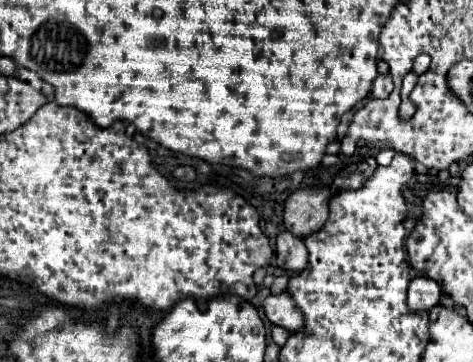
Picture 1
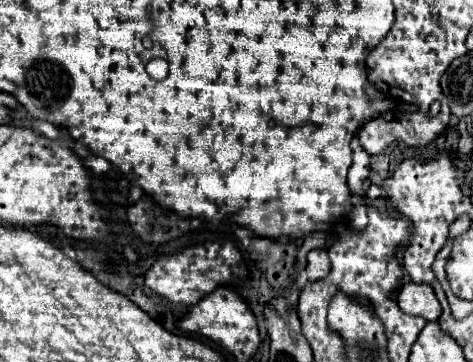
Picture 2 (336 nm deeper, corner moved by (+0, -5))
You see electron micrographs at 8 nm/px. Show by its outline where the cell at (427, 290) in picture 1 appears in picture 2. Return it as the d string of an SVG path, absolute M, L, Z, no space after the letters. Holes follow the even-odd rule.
M415 282L403 284L397 296L397 304L405 314L421 316L425 320L437 320L441 314L439 300L435 298L435 292L429 284L415 284Z

